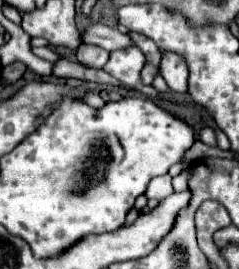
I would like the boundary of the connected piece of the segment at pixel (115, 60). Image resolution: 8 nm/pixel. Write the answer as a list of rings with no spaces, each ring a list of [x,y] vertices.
[[[130,46],[130,50],[110,52],[110,60],[104,64],[102,70],[112,74],[114,78],[124,82],[126,86],[141,91],[151,99],[162,99],[161,94],[152,86],[140,84],[140,70],[142,70],[142,66],[144,66],[144,54],[140,52],[140,48]]]

